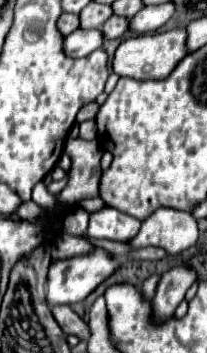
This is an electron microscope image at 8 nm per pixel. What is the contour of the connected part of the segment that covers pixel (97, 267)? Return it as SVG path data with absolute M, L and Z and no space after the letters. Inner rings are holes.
M96 248L92 254L76 256L68 260L52 260L48 270L48 286L46 286L46 302L52 306L56 304L76 304L82 302L102 280L106 280L118 264L110 258L104 248Z

